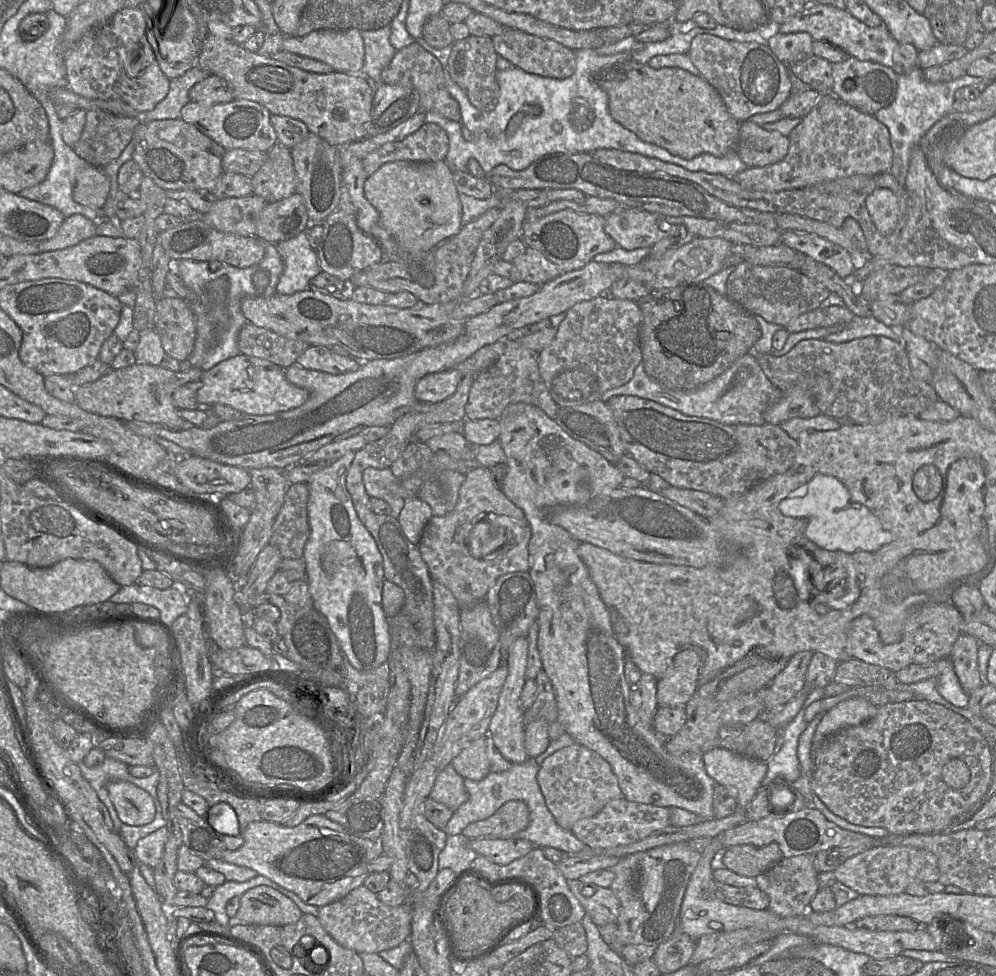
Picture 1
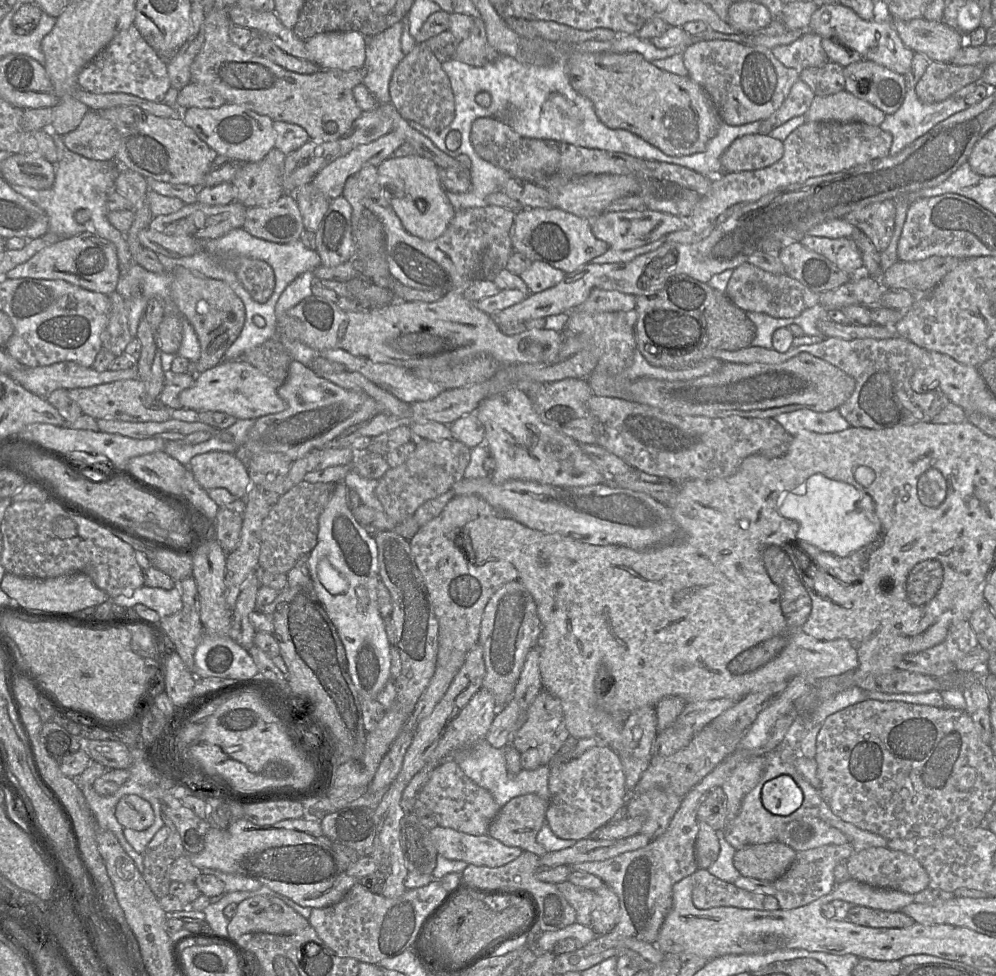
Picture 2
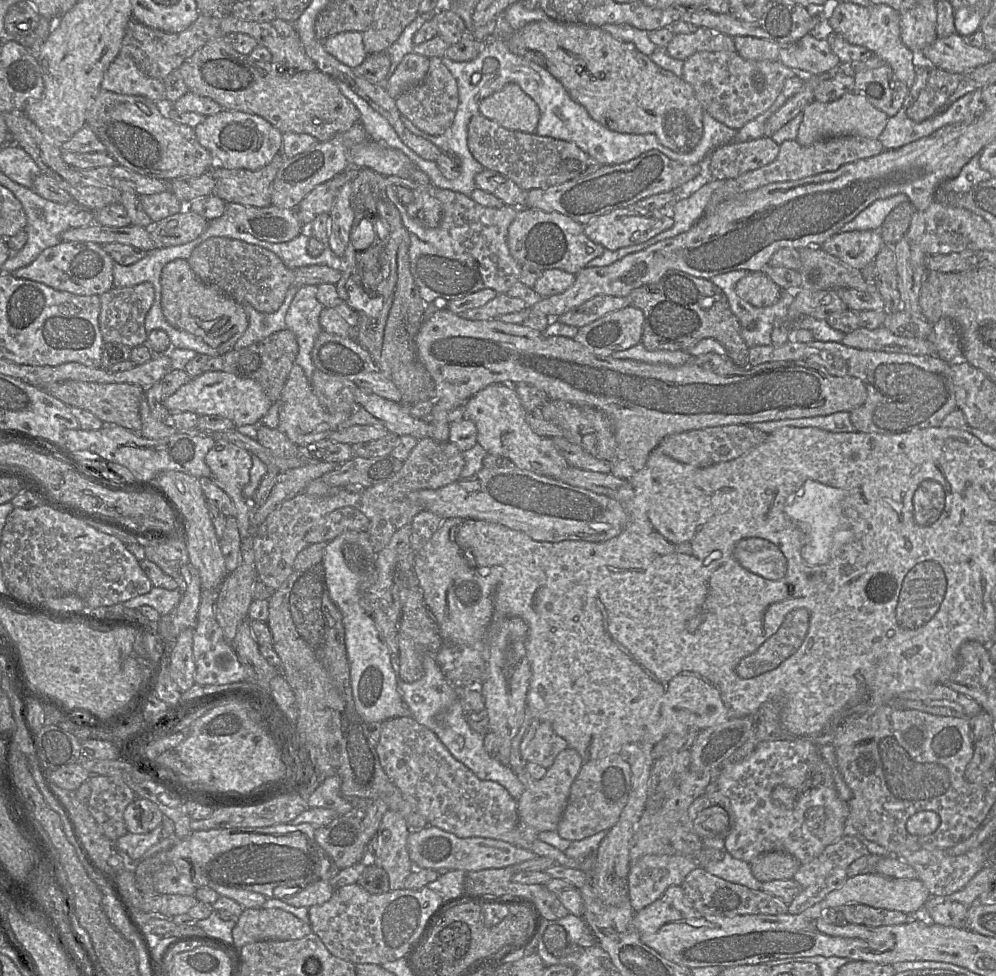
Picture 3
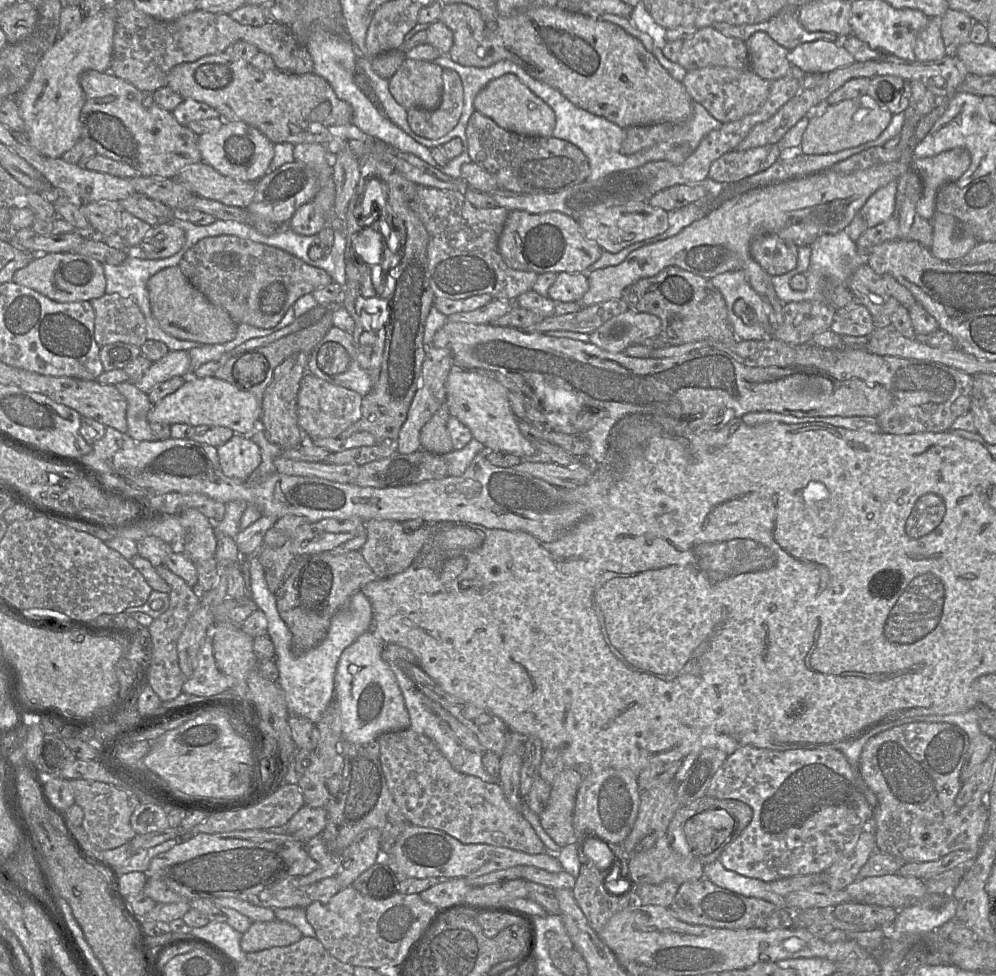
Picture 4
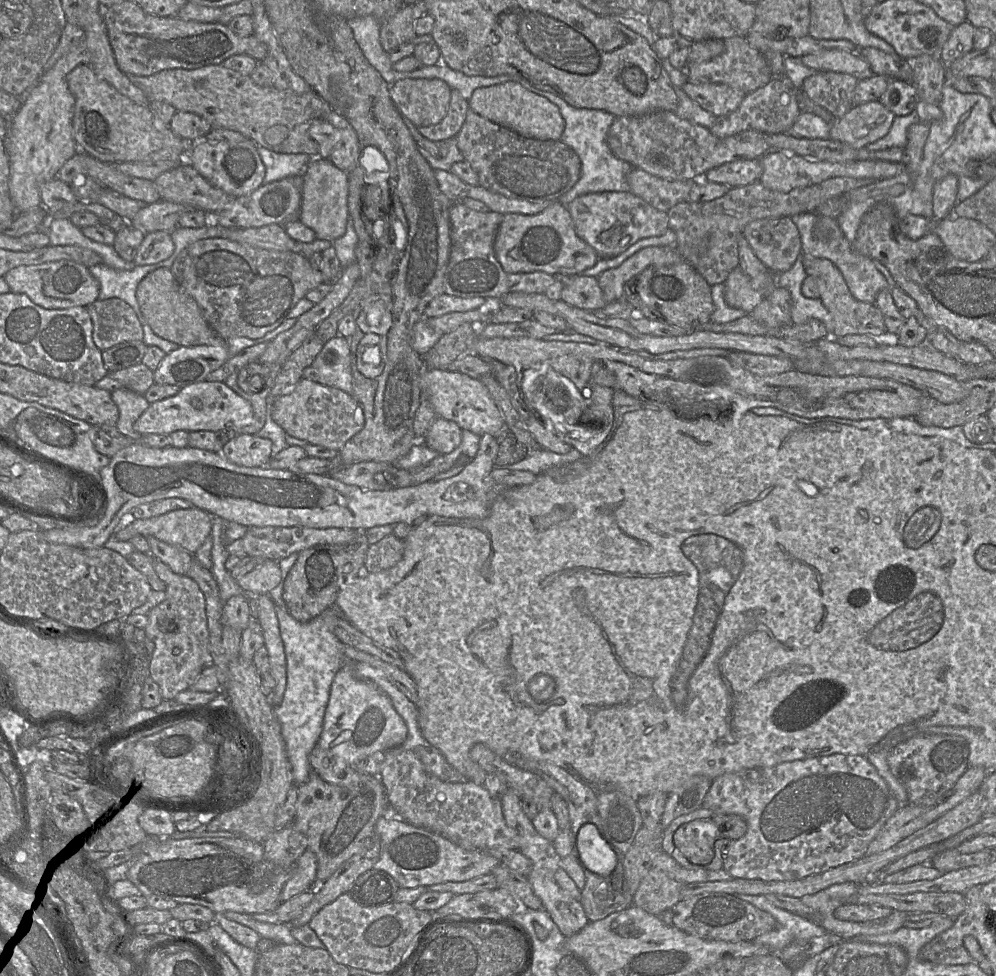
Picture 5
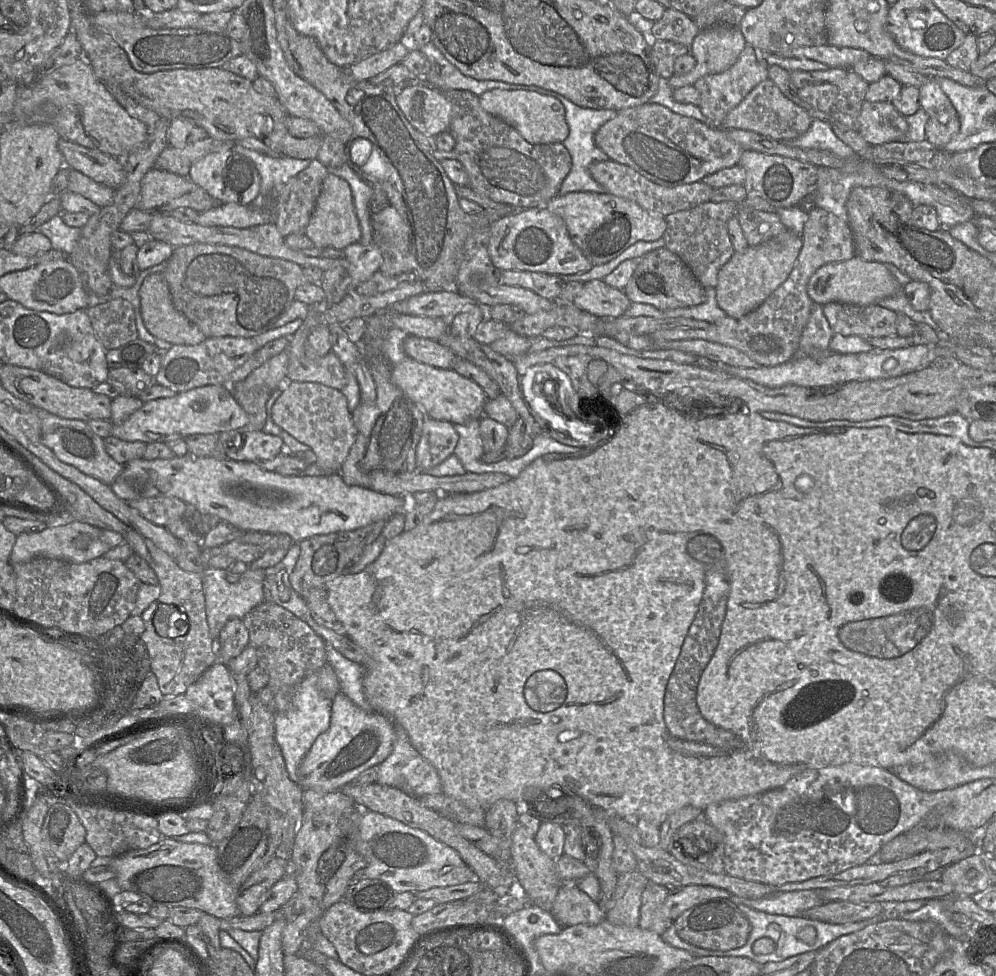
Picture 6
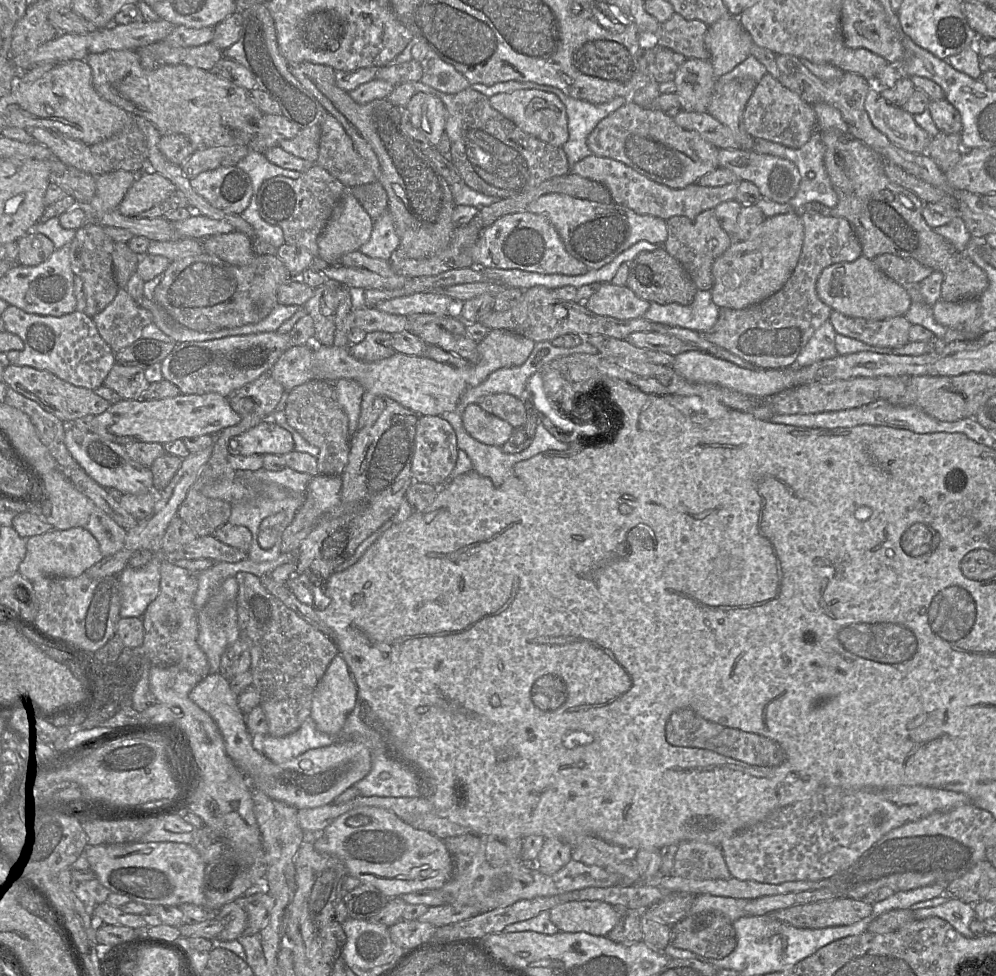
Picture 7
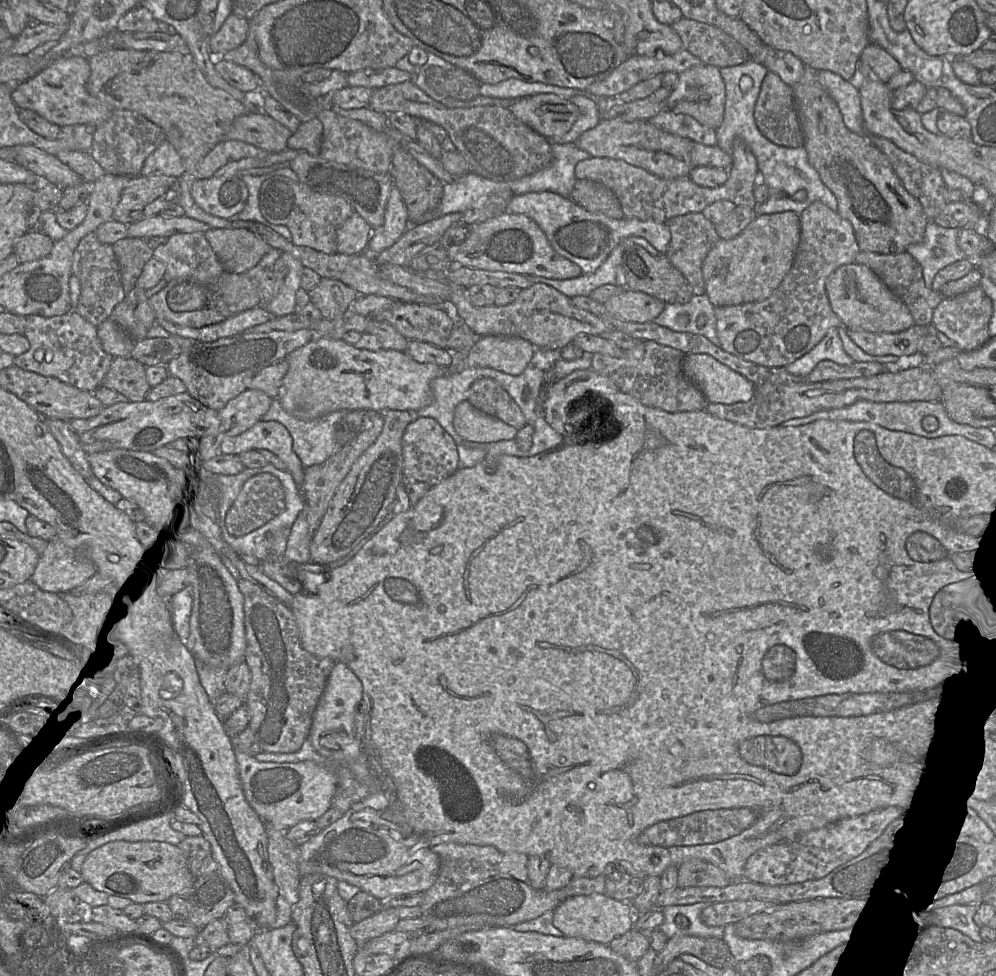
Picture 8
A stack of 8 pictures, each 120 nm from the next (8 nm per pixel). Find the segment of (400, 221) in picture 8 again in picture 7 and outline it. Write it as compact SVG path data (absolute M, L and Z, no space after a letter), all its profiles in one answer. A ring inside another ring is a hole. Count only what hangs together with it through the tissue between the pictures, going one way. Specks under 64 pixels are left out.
M386 210L375 220L369 240L360 247L359 251L371 258L390 260L399 243L400 239L395 231L393 217Z

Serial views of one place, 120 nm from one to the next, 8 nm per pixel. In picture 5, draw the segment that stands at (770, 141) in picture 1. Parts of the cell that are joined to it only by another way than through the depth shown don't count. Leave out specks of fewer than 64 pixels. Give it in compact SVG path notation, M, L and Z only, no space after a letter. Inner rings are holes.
M760 158L740 159L724 163L706 172L707 181L738 187L760 180L763 166Z

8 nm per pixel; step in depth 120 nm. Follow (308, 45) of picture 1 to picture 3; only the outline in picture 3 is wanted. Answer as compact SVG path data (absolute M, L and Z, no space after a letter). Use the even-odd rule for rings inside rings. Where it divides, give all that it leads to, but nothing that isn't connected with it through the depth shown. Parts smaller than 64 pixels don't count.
M361 32L332 35L323 40L323 46L330 55L351 68L359 66L367 57Z

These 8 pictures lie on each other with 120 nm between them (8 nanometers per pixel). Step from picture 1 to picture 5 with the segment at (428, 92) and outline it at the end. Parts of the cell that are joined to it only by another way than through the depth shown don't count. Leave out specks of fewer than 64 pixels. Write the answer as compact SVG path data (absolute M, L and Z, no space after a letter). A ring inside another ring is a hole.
M451 89L451 99L446 116L436 125L418 127L418 132L434 142L456 137L469 109L469 102L464 99L458 90Z

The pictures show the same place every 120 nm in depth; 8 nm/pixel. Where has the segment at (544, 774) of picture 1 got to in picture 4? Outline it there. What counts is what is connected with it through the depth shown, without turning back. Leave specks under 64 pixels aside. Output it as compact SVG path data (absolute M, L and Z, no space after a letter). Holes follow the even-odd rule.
M607 768L585 776L575 797L572 825L575 839L597 837L607 843L622 845L636 821L640 805L638 775L628 769Z

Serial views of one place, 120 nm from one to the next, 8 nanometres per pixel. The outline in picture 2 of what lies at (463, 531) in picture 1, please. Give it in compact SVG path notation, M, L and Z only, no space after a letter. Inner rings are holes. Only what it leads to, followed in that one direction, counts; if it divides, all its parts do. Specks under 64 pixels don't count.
M454 496L443 511L420 527L410 540L412 553L428 589L439 624L437 662L427 688L368 785L369 795L376 797L376 806L400 772L405 753L412 743L418 724L432 713L462 667L468 652L478 643L481 619L489 599L502 585L518 579L518 571L511 563L499 560L481 566L476 565L468 556L463 556L461 547L456 544L466 523L477 517L489 515L509 517L478 496Z

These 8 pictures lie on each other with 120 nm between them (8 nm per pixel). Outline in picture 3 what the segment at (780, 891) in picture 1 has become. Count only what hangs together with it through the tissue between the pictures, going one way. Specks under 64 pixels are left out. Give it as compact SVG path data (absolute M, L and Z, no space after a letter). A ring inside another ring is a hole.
M846 835L825 850L812 861L801 864L793 879L801 885L800 894L788 905L789 913L800 914L822 901L829 893L841 887L848 879L847 869L856 859L865 855L867 849L857 837Z

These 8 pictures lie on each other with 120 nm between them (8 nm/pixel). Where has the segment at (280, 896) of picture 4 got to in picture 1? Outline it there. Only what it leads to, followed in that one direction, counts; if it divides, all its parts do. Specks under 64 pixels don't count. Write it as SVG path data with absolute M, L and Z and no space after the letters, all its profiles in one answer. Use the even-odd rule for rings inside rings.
M311 815L295 827L259 820L249 823L244 831L244 843L237 850L225 849L220 852L220 860L245 866L265 876L281 887L295 893L304 903L322 907L335 902L350 891L362 885L370 875L369 864L383 854L380 837L377 840L357 837L341 824L325 815Z

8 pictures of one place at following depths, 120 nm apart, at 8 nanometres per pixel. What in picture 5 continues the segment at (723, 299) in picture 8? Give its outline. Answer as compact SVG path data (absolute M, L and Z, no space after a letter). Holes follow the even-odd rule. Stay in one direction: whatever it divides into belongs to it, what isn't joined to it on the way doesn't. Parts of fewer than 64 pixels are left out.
M739 266L730 272L724 286L726 303L747 315L763 300L763 295L753 288L750 277Z

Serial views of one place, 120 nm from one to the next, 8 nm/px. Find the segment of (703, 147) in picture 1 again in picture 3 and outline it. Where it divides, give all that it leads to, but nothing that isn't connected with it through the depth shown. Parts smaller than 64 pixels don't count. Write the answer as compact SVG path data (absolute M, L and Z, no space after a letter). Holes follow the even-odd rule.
M552 19L531 22L514 31L507 40L512 53L536 63L553 75L573 100L609 130L619 133L654 134L665 147L678 152L691 151L703 135L704 108L693 87L682 77L655 64L632 43L615 39L600 27L558 22Z

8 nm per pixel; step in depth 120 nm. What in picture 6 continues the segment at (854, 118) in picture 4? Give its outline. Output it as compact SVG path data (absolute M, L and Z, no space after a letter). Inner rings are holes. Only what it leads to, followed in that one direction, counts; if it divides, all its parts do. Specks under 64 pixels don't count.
M863 101L857 132L871 146L903 141L908 123L891 103Z

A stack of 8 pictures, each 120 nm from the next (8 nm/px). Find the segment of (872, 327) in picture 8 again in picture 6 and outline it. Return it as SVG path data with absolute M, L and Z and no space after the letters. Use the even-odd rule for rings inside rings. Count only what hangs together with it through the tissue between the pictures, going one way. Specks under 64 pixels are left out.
M858 256L821 266L811 276L807 285L809 297L822 306L830 302L859 306L878 304L880 300L893 296L901 289L901 284L885 264L868 262Z

